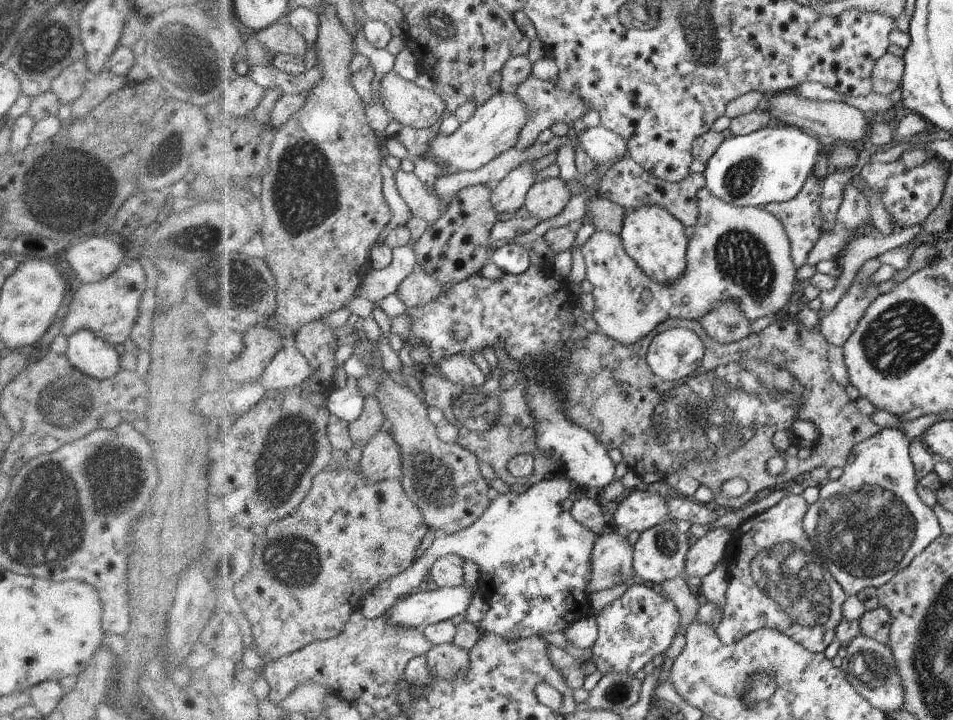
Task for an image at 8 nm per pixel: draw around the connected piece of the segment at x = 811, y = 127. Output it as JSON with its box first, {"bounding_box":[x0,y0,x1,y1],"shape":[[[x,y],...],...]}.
{"bounding_box":[761,90,871,145],"shape":[[[794,90],[784,91],[765,97],[761,105],[770,112],[775,124],[797,125],[814,136],[824,138],[826,144],[845,142],[860,145],[860,140],[868,134],[871,128],[870,120],[863,115],[861,110],[848,106],[840,101],[813,101],[799,96]]]}

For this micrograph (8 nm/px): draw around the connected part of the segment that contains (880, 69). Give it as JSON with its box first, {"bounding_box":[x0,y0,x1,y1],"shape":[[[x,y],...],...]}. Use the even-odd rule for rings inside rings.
{"bounding_box":[872,52,904,96],"shape":[[[887,52],[872,70],[874,91],[882,96],[888,96],[897,88],[901,88],[903,81],[904,59]]]}

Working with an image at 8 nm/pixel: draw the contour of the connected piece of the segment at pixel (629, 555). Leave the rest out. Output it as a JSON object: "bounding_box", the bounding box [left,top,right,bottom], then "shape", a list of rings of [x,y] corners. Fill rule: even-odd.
{"bounding_box":[587,528,634,594],"shape":[[[614,528],[598,536],[592,550],[592,575],[587,594],[625,584],[634,578],[634,550],[627,535]]]}

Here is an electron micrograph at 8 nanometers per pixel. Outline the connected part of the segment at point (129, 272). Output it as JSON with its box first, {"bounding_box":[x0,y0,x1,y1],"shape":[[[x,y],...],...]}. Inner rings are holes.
{"bounding_box":[61,254,146,346],"shape":[[[132,254],[126,256],[120,262],[120,266],[108,275],[108,278],[93,283],[79,284],[78,290],[68,304],[68,314],[64,316],[61,334],[70,338],[78,330],[86,328],[112,346],[125,344],[138,318],[138,304],[145,291],[145,284],[146,274],[140,261]]]}

